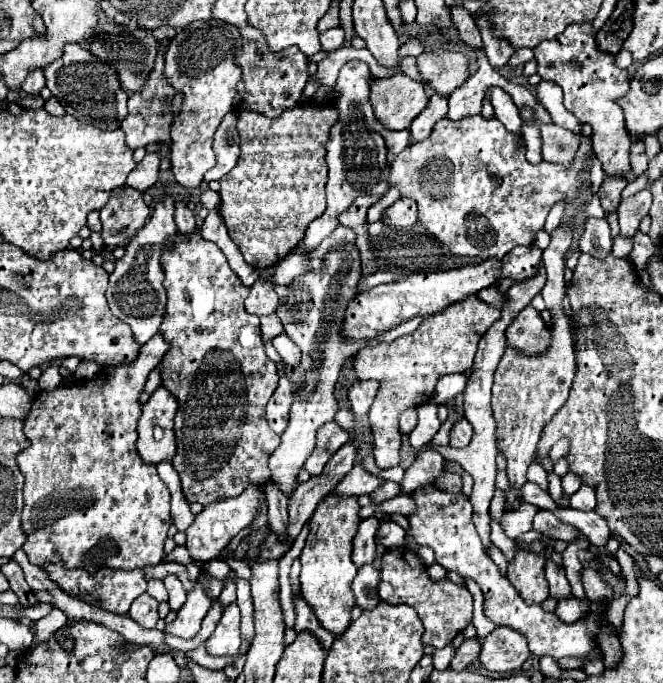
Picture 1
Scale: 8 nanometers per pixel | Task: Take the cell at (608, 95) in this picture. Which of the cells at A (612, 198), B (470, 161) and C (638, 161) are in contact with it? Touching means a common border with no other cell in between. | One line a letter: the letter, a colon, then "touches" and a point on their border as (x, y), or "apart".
A: touches (615, 177)
B: touches (591, 146)
C: touches (628, 155)

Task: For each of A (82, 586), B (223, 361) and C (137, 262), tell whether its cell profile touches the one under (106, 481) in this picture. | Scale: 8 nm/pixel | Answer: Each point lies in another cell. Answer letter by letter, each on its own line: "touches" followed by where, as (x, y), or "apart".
A: touches (88, 570)
B: touches (166, 343)
C: touches (149, 339)

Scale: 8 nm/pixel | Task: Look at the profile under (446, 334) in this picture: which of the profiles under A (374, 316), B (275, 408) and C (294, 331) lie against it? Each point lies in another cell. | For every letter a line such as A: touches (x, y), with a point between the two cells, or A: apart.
A: touches (451, 304)
B: apart
C: touches (360, 348)

